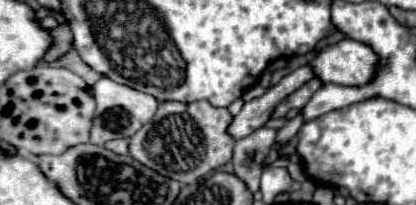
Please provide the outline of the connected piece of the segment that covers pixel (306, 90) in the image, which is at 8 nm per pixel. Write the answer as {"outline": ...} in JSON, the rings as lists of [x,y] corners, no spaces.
{"outline":[[[313,79],[313,81],[309,81],[309,83],[305,83],[301,89],[297,89],[293,95],[289,95],[287,99],[283,99],[279,105],[277,105],[277,109],[275,109],[275,119],[279,119],[279,117],[285,117],[285,113],[289,111],[289,109],[301,109],[301,107],[305,107],[305,103],[311,99],[311,95],[317,91],[317,89],[321,89],[323,87],[323,81],[321,79]]]}

